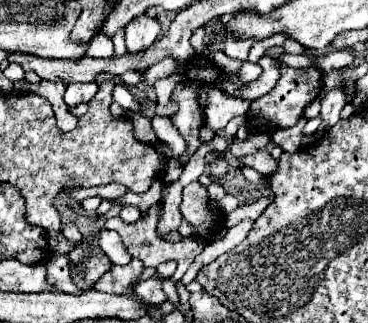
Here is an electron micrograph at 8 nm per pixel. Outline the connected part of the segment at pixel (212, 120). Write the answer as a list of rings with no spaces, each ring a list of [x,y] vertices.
[[[206,84],[204,86],[208,100],[206,100],[206,108],[204,108],[204,116],[206,116],[206,126],[210,126],[214,132],[220,132],[234,116],[246,114],[250,110],[250,100],[244,98],[232,98],[226,96],[224,92],[218,90],[218,86],[214,84]]]

